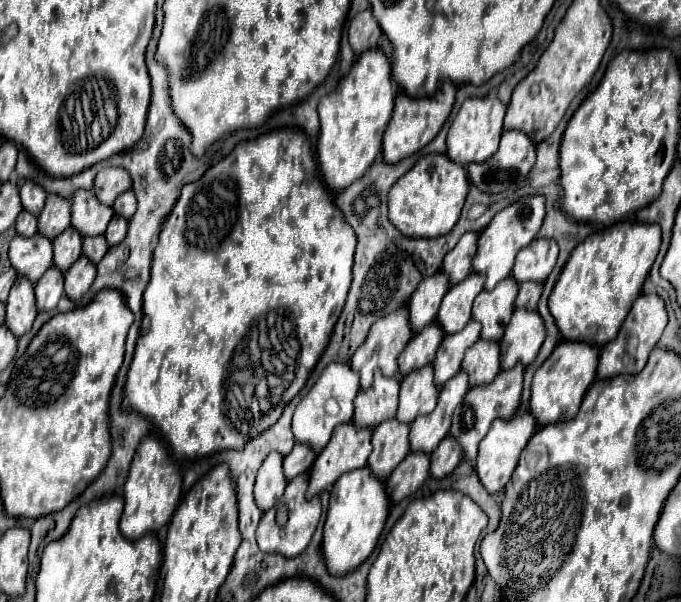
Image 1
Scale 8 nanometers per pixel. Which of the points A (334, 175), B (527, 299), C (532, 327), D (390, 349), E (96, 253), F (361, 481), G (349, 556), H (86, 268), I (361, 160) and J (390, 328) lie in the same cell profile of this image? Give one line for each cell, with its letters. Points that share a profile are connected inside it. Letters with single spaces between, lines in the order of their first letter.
A I
B
C
D J
E
F G
H

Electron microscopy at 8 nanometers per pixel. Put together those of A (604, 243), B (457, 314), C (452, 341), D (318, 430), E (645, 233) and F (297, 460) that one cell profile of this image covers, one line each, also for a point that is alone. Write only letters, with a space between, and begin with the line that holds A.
A E
B
C
D
F

